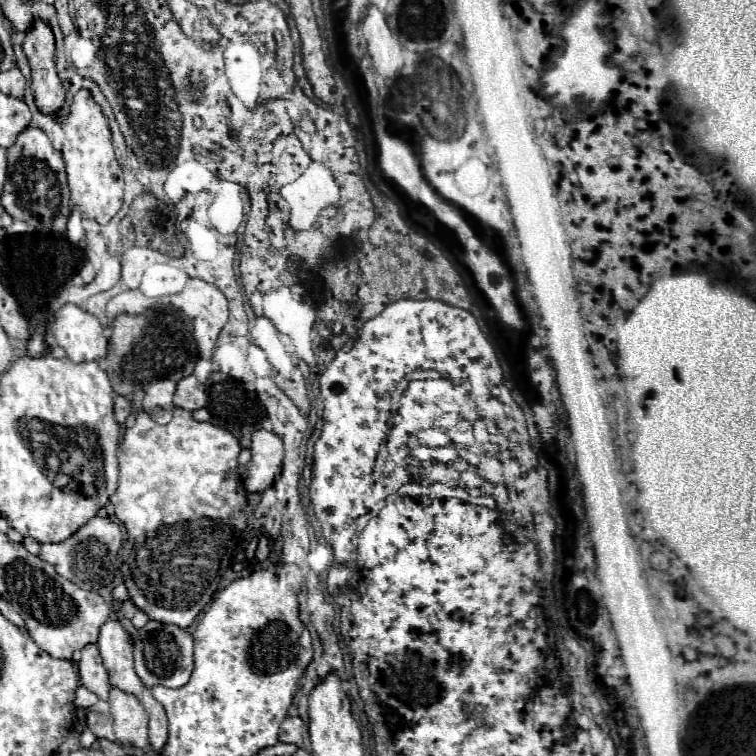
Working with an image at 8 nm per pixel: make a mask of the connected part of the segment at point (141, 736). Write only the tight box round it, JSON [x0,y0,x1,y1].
[109,689,149,749]

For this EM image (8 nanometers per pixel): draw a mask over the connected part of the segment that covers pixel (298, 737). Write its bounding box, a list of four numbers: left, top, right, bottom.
[279,713,304,747]

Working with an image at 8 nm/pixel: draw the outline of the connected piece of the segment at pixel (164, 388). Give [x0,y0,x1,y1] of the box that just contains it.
[143,379,175,425]

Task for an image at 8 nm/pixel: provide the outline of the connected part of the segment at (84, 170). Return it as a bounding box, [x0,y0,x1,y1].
[61,89,123,223]

